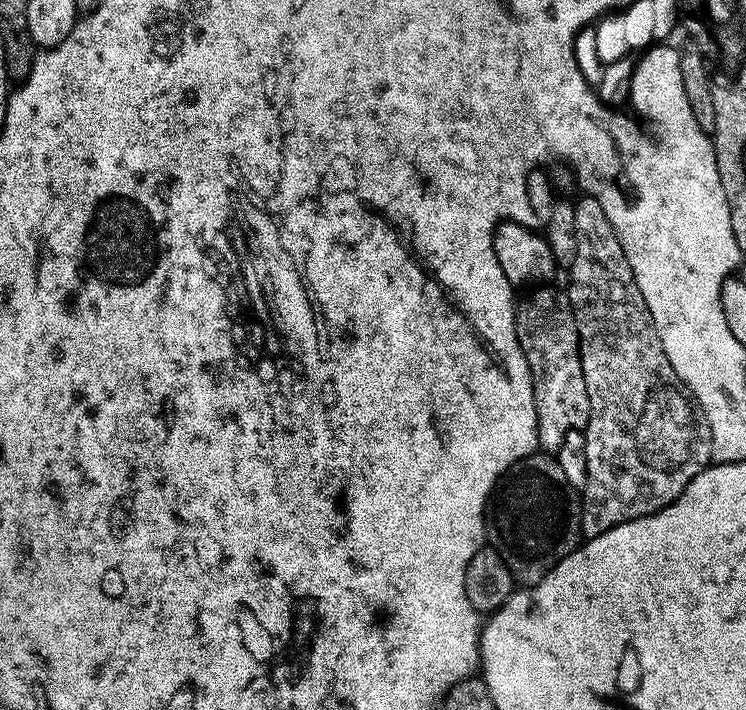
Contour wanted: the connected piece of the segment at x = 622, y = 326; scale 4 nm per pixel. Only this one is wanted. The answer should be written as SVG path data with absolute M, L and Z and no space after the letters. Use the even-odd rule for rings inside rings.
M581 195L581 200L574 203L574 234L578 238L578 250L574 254L574 262L570 266L572 272L568 276L566 291L568 301L574 310L574 322L578 326L578 338L580 339L580 357L582 358L582 374L586 378L586 394L590 394L590 418L588 424L582 429L586 442L586 470L588 477L582 489L582 507L580 510L580 530L585 537L591 538L598 534L606 534L614 526L622 522L630 522L634 518L649 516L655 512L661 512L666 506L670 506L686 490L686 486L703 468L713 463L712 439L710 438L710 426L704 420L704 414L696 407L696 401L692 399L683 382L678 378L674 366L670 366L670 358L660 345L658 330L652 321L652 315L648 312L646 298L642 290L638 290L638 282L630 270L630 262L622 250L622 242L618 242L618 234L614 226L602 214L602 206L598 206L595 196Z

